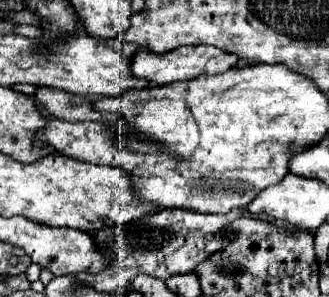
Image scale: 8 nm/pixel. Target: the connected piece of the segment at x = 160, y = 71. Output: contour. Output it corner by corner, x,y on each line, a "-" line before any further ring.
186,45
186,47
176,47
164,55
152,53
148,49
138,49
134,61
132,61
132,73
136,77
148,79
150,83
158,85
166,85
166,83
174,83
174,81
186,81
192,79
196,75
202,73
224,73
228,69
232,69
238,63
238,55
236,53
228,53
222,49
216,49
212,45

